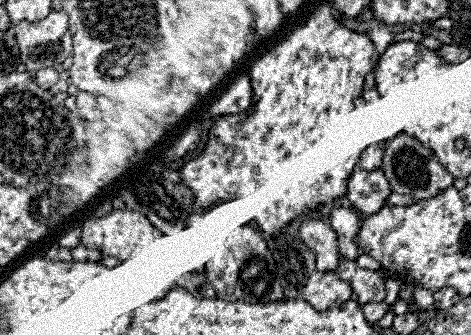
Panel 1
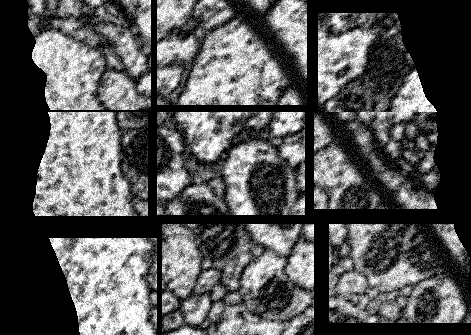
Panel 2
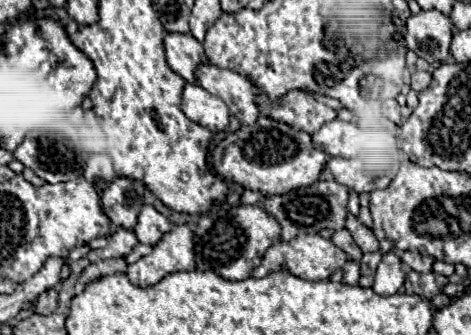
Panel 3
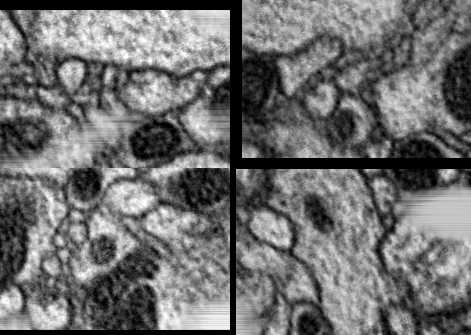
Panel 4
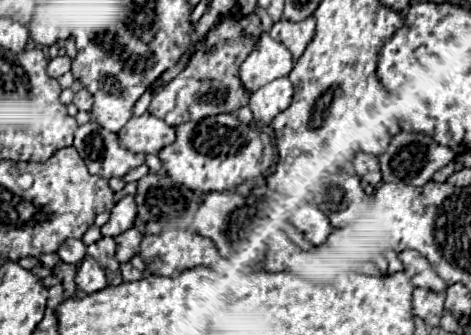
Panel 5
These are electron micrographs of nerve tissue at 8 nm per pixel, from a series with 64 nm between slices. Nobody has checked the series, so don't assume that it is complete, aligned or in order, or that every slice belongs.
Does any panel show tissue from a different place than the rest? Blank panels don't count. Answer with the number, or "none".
none

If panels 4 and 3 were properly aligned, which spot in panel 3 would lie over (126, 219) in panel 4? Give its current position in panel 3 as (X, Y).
(342, 118)

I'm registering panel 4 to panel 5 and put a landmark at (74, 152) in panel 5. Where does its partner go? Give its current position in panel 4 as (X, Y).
(65, 183)

